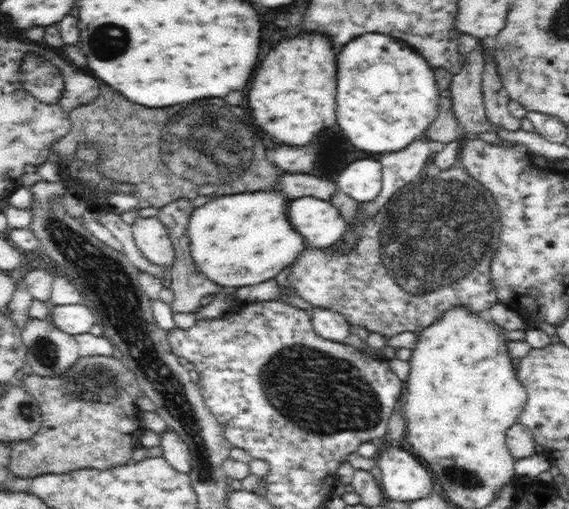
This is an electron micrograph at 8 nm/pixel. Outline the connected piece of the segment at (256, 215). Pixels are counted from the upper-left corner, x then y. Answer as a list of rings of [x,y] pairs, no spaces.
[[[270,189],[218,196],[194,209],[187,234],[195,270],[213,283],[233,288],[275,279],[285,267],[294,264],[306,243],[287,217],[289,202],[281,191]]]

